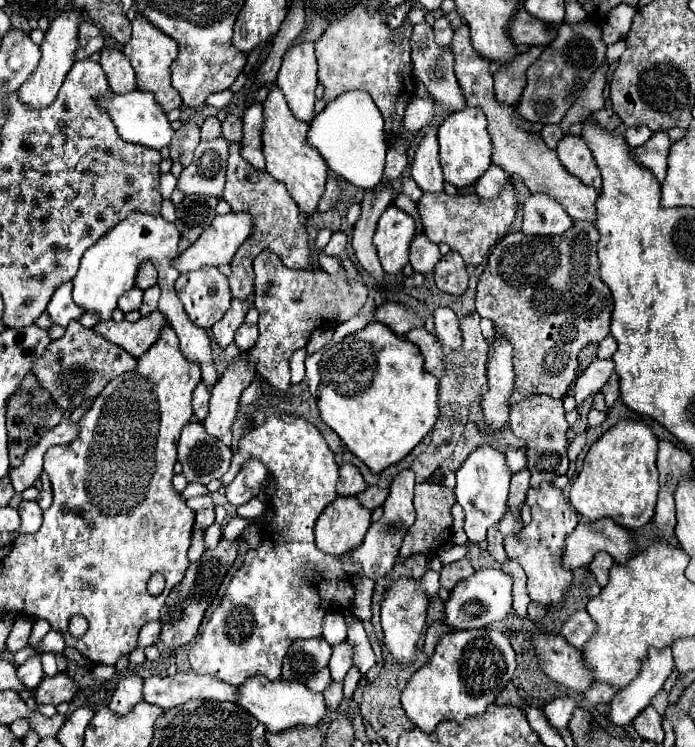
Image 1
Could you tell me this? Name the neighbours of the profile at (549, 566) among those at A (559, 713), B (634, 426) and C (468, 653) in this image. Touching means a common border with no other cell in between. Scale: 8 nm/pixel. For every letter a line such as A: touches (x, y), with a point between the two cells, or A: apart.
A: apart
B: touches (573, 507)
C: apart

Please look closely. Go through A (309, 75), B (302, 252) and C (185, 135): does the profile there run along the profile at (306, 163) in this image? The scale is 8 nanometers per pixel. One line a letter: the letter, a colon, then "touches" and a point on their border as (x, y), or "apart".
A: touches (289, 107)
B: touches (287, 192)
C: apart

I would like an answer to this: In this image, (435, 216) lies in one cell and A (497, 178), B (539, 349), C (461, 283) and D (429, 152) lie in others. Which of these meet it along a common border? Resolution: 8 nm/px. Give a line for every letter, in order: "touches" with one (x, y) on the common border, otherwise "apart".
A: touches (494, 196)
B: touches (498, 242)
C: touches (461, 258)
D: touches (433, 192)

